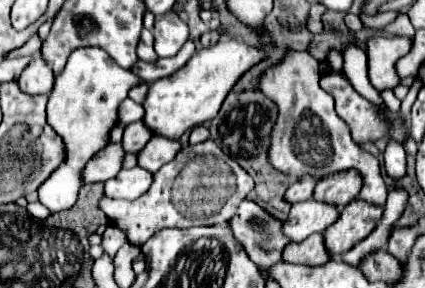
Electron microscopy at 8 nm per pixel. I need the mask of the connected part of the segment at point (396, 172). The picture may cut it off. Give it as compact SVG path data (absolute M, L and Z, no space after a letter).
M390 141L386 151L384 151L384 163L386 163L386 173L394 179L400 179L406 173L406 151L404 151L404 147Z

